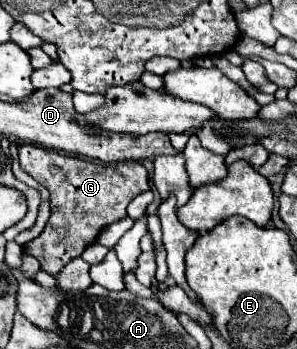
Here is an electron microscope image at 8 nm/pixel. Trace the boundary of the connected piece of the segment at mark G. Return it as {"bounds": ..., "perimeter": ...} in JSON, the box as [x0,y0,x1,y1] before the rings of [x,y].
{"bounds":[18,143,150,275],"perimeter":[[[30,143],[20,145],[18,155],[20,167],[50,191],[52,215],[44,231],[24,245],[24,251],[36,257],[42,269],[52,275],[60,273],[66,267],[66,263],[70,263],[74,257],[80,257],[82,251],[98,239],[104,227],[126,217],[128,203],[138,193],[150,189],[148,171],[140,163],[100,165],[60,155],[54,149],[44,149]]]}

